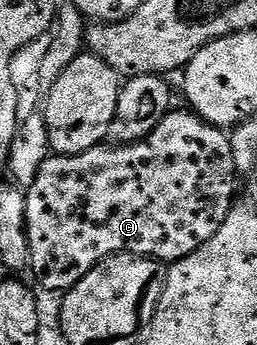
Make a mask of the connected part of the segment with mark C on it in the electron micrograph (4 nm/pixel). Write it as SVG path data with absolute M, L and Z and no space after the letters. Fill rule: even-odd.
M186 112L168 113L148 137L134 141L132 145L104 143L81 155L47 158L41 171L37 171L37 179L33 179L25 191L25 219L31 251L29 273L35 276L34 284L40 290L62 294L85 279L99 262L119 253L134 253L136 257L174 263L196 253L217 235L217 231L221 231L236 204L237 170L233 163L231 138L216 125L200 119L195 112Z

